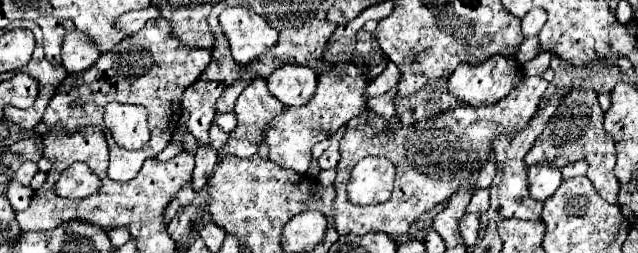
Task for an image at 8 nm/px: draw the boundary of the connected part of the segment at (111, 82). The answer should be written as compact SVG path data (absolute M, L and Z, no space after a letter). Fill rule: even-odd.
M165 18L147 20L145 28L137 34L121 40L111 52L99 56L99 60L83 70L81 74L69 74L63 84L57 88L55 96L51 98L41 124L49 130L61 126L65 132L75 132L83 126L99 126L109 144L111 160L107 176L111 180L131 180L141 170L147 158L157 156L169 144L177 122L181 118L181 94L203 74L203 70L211 62L209 48L187 48L175 34L173 26ZM109 102L125 102L125 104L141 104L149 112L149 128L151 140L147 148L129 152L121 148L109 130L103 126L103 106Z

